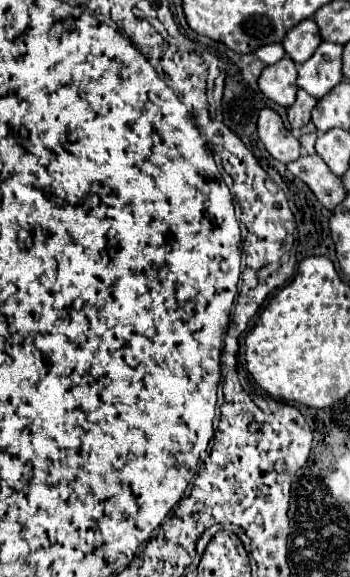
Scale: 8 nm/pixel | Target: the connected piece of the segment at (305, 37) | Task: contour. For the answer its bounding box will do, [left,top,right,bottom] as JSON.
[282,18,322,64]

